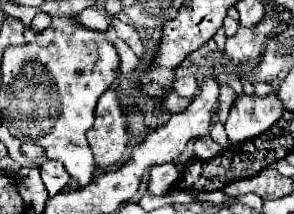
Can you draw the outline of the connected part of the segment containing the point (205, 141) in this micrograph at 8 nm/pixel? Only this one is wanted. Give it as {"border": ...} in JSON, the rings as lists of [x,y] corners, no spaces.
{"border":[[[200,136],[194,140],[194,150],[196,150],[196,156],[202,158],[202,160],[210,160],[214,158],[222,148],[210,138],[210,136]]]}

